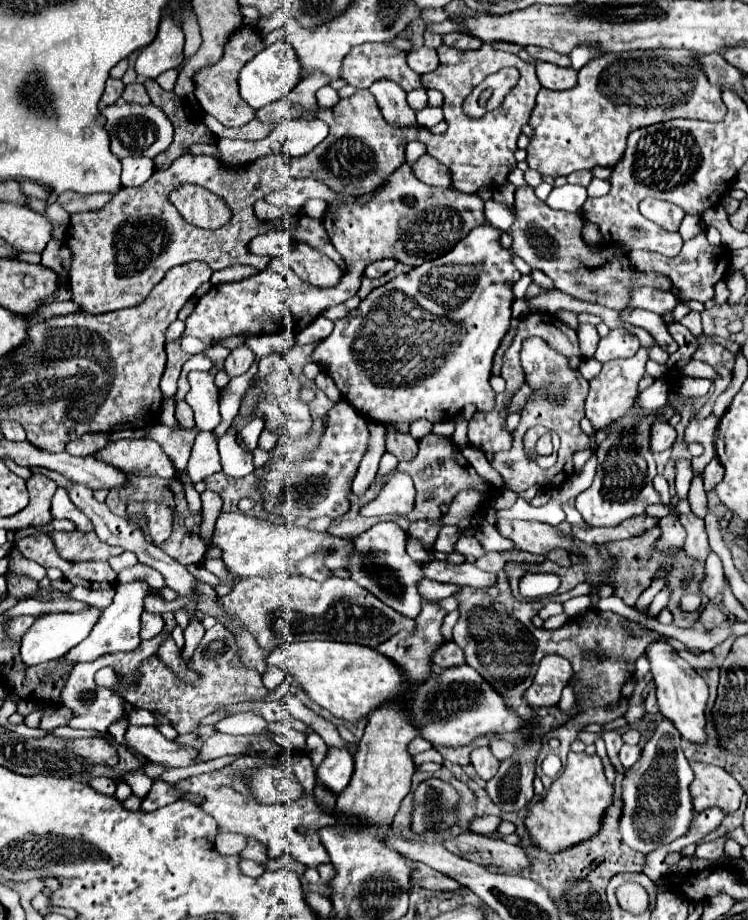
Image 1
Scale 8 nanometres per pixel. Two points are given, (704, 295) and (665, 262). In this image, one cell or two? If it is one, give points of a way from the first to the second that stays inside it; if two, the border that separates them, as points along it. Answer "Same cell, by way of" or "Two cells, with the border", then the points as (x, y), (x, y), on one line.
Same cell, by way of (679, 283)

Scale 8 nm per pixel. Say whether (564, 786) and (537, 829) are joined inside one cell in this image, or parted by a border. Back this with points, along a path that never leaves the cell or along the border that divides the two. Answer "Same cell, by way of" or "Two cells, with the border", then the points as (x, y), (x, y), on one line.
Same cell, by way of (571, 796), (571, 811)

